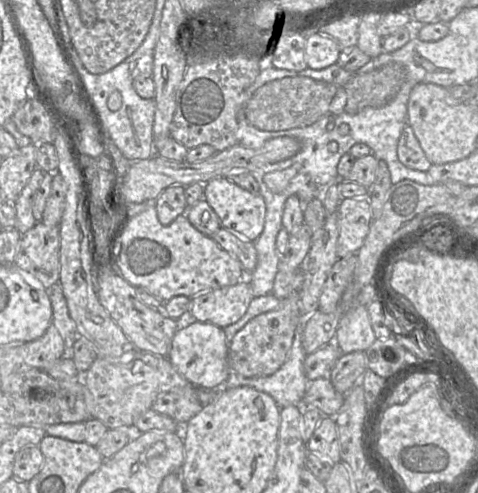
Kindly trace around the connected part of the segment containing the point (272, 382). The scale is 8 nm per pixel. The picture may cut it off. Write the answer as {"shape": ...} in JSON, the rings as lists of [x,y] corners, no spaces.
{"shape":[[[300,317],[291,349],[284,364],[272,375],[265,377],[245,377],[235,371],[230,372],[226,382],[220,387],[252,387],[269,394],[280,408],[301,405],[307,391],[308,380],[304,373],[306,353],[302,345],[302,331],[306,317]]]}

